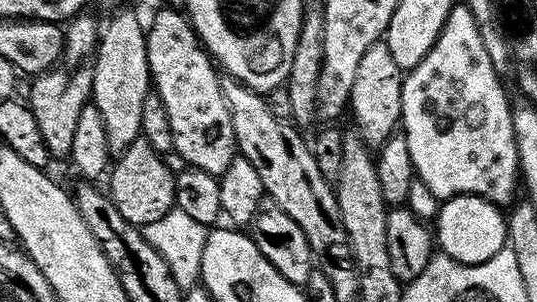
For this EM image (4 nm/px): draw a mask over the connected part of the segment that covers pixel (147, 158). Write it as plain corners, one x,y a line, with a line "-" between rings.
138,137
126,151
120,152
108,172
109,187
107,194
109,200
123,213
123,217
131,225
144,229
151,225
151,221
159,221
169,211
174,210
177,198
175,187
177,177
174,168
165,164
166,156
155,150
151,141

